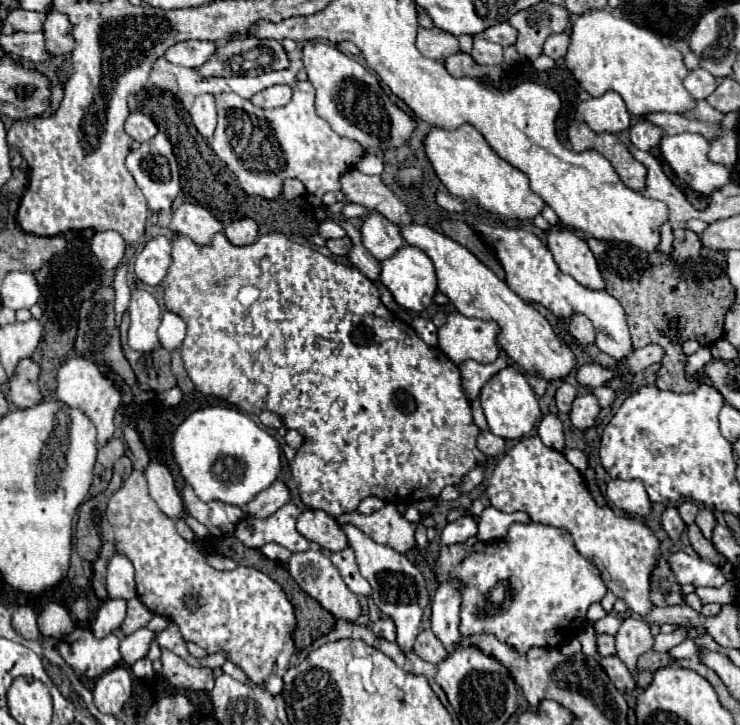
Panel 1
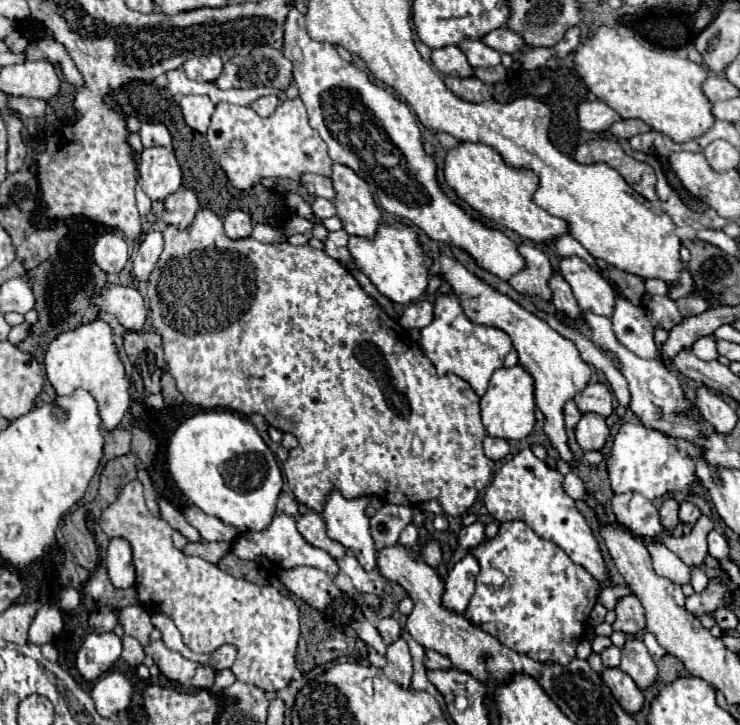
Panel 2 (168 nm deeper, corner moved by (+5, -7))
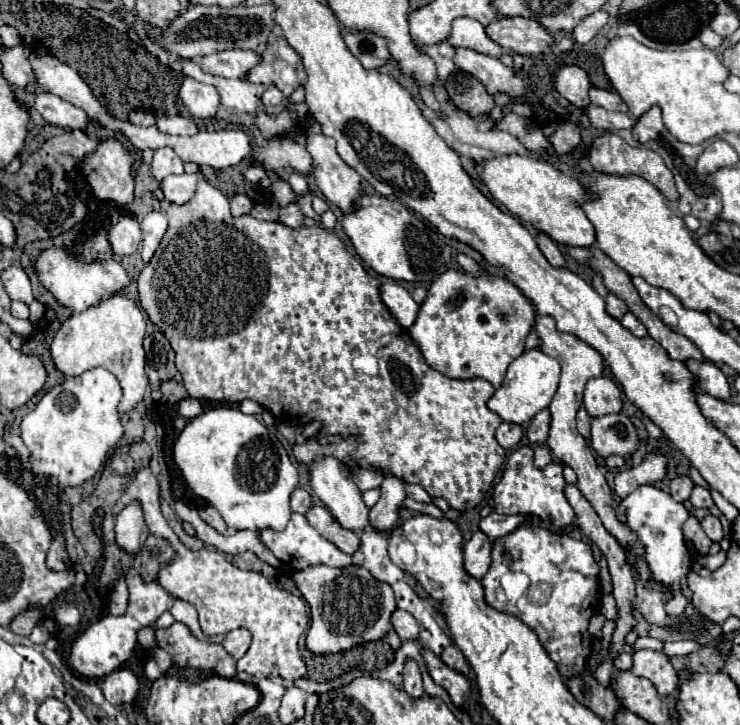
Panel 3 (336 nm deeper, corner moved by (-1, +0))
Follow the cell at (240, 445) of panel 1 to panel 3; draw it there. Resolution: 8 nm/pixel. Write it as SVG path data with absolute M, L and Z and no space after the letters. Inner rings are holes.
M219 406L203 412L183 428L179 440L175 442L173 458L181 468L189 488L197 496L205 498L213 508L217 508L229 528L261 532L265 528L283 530L287 526L291 516L289 496L299 484L299 474L281 442L271 444L267 428L255 416L241 414L237 408L231 406Z

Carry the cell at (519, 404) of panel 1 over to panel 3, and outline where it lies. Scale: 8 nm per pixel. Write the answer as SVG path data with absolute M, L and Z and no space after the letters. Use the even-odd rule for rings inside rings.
M539 348L533 350L525 350L519 358L515 358L509 368L507 368L507 376L505 382L501 384L501 388L491 396L489 400L489 408L501 416L501 420L505 422L513 422L513 424L527 424L537 412L541 412L543 408L549 406L553 394L557 392L557 384L559 384L559 374L561 374L561 366L555 358L547 356L545 352L541 352Z

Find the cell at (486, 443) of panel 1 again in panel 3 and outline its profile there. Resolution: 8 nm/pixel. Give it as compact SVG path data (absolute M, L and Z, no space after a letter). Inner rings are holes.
M503 422L497 428L497 440L503 448L515 448L521 442L523 430L519 424L511 424L511 422Z

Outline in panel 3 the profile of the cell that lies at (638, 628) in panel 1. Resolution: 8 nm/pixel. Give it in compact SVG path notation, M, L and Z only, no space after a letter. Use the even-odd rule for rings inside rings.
M637 650L633 654L633 668L631 672L635 676L647 678L661 696L669 696L677 690L679 678L673 666L669 664L667 656L663 652L653 650Z

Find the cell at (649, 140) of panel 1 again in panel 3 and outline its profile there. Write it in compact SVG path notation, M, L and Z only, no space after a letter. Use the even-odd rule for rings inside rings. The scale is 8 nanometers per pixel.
M651 106L643 116L639 116L635 120L635 126L631 128L633 138L641 144L657 138L663 130L663 118L661 118L661 108L659 106Z

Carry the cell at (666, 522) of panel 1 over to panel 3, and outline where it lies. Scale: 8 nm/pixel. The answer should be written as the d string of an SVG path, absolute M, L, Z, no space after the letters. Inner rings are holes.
M675 476L671 482L669 482L669 490L671 490L671 496L677 500L677 502L685 502L689 496L691 496L691 490L693 490L693 480L689 476Z

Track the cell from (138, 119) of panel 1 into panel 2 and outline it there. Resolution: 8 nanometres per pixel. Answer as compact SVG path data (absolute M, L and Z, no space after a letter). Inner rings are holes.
M143 123L139 129L139 137L143 141L143 147L171 147L171 133L165 125L159 123Z

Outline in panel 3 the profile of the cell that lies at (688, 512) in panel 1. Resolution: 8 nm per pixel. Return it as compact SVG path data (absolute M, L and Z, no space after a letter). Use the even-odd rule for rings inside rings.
M695 486L693 492L691 492L691 504L695 508L711 508L713 506L713 498L711 498L711 492L703 486Z

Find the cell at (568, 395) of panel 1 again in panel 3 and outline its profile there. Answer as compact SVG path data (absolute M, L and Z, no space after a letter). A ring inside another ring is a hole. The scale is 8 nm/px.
M583 408L577 412L577 430L585 440L589 440L589 436L591 436L591 416Z

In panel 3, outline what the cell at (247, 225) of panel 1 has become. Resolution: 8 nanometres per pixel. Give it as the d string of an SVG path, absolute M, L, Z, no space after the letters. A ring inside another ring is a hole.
M235 194L231 198L231 214L233 216L243 216L243 214L249 214L253 210L253 202L249 196L245 194Z

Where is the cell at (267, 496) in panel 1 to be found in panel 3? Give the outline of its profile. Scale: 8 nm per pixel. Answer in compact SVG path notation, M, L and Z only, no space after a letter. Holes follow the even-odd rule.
M297 488L291 494L291 510L299 512L299 514L307 514L309 508L311 508L311 496L309 496L309 492L303 490L303 488Z

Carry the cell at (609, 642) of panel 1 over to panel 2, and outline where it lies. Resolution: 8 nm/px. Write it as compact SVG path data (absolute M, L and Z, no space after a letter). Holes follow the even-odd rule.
M611 645L609 649L601 651L601 659L603 659L603 667L619 667L619 659L621 659L621 653L615 645Z

